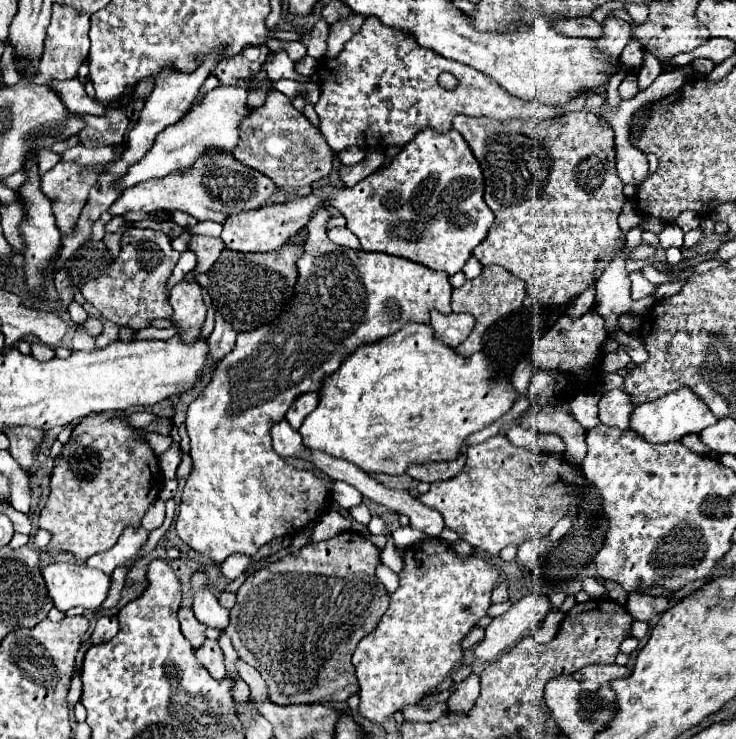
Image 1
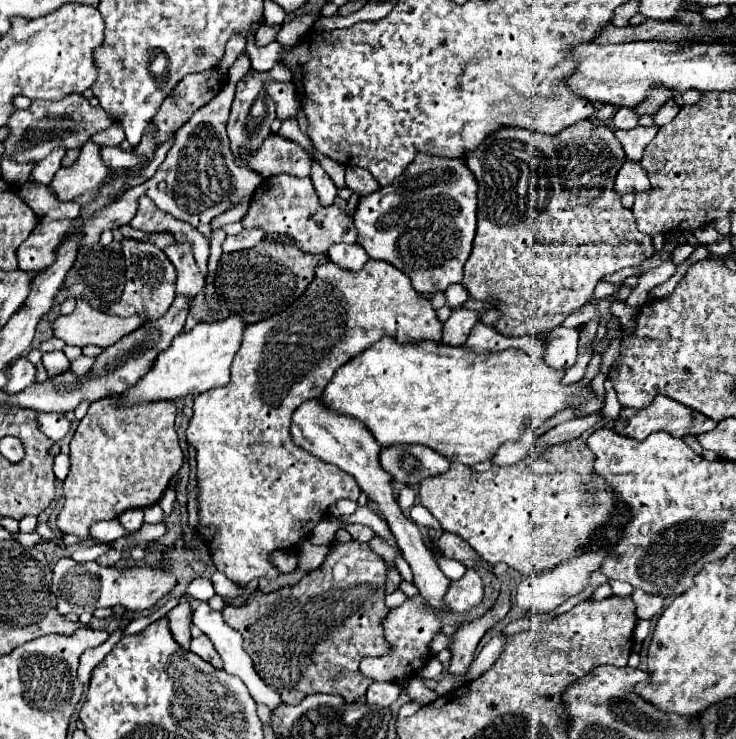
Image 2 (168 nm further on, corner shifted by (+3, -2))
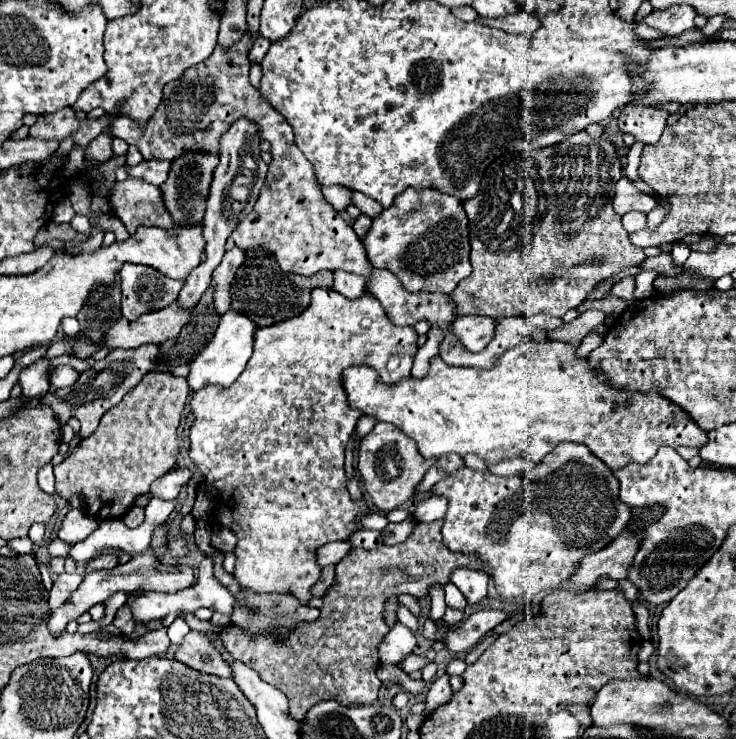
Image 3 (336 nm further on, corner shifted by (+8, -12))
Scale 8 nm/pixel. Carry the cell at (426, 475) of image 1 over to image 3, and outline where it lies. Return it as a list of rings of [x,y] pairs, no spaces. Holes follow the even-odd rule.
[[[376,424],[374,430],[364,436],[358,448],[358,472],[362,474],[362,482],[366,492],[372,496],[374,506],[378,510],[390,512],[400,504],[408,502],[414,496],[416,484],[424,478],[426,470],[434,464],[434,458],[420,456],[414,440],[408,440],[402,432],[398,432],[392,424]]]

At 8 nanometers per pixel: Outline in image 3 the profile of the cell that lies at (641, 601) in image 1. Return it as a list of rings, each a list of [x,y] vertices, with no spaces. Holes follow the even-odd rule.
[[[636,600],[636,602],[632,602],[632,610],[634,610],[634,616],[636,616],[636,630],[640,632],[640,636],[644,640],[650,640],[650,628],[648,628],[650,610],[648,610],[648,606]]]

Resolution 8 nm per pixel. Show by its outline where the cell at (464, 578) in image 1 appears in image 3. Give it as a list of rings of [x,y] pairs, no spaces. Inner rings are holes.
[[[446,608],[443,620],[449,626],[458,626],[464,619],[464,610],[456,610],[456,608]]]

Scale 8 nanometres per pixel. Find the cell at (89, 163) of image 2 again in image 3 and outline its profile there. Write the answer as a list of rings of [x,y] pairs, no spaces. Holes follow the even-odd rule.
[[[100,134],[96,140],[92,140],[90,142],[90,146],[86,148],[86,152],[84,152],[84,156],[86,156],[86,160],[90,162],[90,164],[102,164],[102,162],[106,162],[110,156],[112,156],[112,146],[110,146],[110,142],[112,142],[112,138],[108,136],[108,134]]]

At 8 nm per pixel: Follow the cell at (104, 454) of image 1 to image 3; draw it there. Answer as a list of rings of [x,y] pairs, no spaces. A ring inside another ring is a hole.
[[[164,372],[146,374],[120,404],[112,406],[100,418],[96,432],[82,438],[74,452],[66,456],[62,464],[54,466],[56,494],[68,502],[78,494],[84,500],[84,508],[90,508],[88,514],[96,520],[122,518],[136,506],[140,496],[150,494],[150,486],[156,478],[176,466],[176,428],[188,392],[186,378]]]

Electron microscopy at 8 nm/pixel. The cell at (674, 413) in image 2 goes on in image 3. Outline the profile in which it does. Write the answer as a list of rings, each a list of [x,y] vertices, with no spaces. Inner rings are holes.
[[[564,342],[546,344],[520,344],[504,352],[494,368],[462,368],[450,366],[434,356],[430,370],[424,378],[408,376],[400,384],[380,384],[376,372],[368,366],[352,366],[344,370],[344,390],[348,404],[360,410],[364,416],[372,416],[378,422],[394,424],[400,432],[412,438],[426,458],[440,458],[444,454],[476,454],[486,464],[498,464],[498,460],[512,456],[526,456],[528,460],[540,462],[558,442],[576,442],[588,446],[608,468],[622,468],[634,462],[648,462],[656,456],[660,446],[694,446],[700,448],[708,442],[708,436],[698,428],[690,416],[670,400],[658,394],[630,394],[606,386],[606,378],[588,366],[586,358],[576,358],[576,346]]]

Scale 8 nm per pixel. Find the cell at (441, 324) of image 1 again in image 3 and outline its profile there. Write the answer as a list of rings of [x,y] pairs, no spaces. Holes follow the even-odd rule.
[[[460,316],[454,320],[452,330],[470,352],[482,352],[494,338],[494,322],[486,316]]]

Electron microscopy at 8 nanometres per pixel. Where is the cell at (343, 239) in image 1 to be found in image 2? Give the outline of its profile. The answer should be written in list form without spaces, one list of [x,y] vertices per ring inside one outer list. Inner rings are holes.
[[[345,244],[331,246],[329,258],[333,260],[333,264],[337,264],[347,272],[359,272],[361,266],[365,266],[365,262],[369,260],[367,252],[361,246],[345,246]]]

